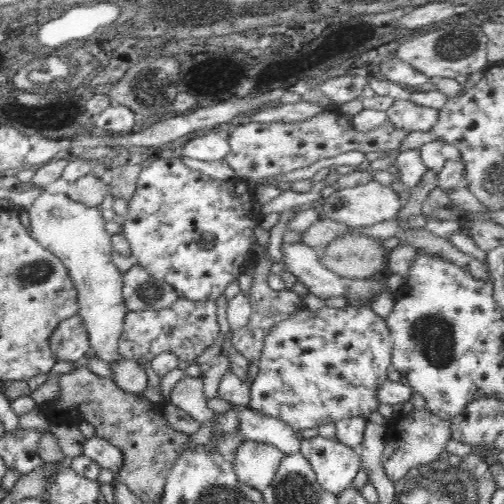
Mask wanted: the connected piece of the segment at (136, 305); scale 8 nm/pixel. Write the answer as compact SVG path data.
M132 266L123 275L123 298L127 311L161 310L178 300L174 288L154 279L142 266Z

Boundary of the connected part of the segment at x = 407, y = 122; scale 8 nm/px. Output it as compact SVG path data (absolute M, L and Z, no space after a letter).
M406 97L393 99L392 107L387 111L387 117L396 128L410 132L414 130L430 131L438 120L439 110L419 106Z

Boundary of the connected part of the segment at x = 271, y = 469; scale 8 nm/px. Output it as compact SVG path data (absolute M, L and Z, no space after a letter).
M246 440L236 449L235 473L240 482L263 493L272 484L285 455L274 445Z

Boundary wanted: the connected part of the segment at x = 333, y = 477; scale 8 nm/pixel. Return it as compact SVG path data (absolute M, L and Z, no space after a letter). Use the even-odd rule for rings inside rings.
M320 435L311 439L302 439L300 452L314 469L320 486L336 496L344 492L348 486L353 486L353 480L361 469L361 455L357 453L357 450L338 440L328 439Z

